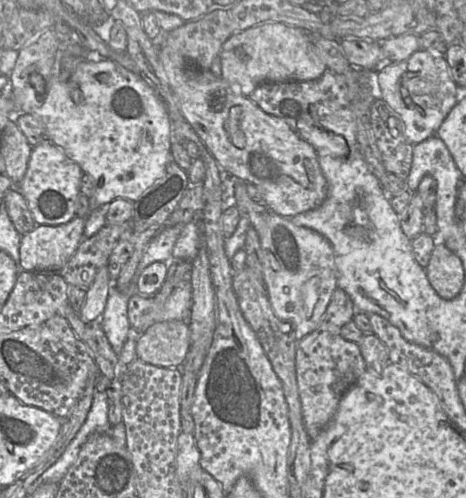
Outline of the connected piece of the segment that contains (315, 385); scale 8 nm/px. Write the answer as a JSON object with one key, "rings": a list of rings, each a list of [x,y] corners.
{"rings":[[[337,287],[318,327],[297,342],[296,374],[302,416],[308,435],[315,439],[332,421],[345,393],[366,371],[366,364],[357,343],[340,335],[343,325],[352,320],[355,305],[348,294]]]}

